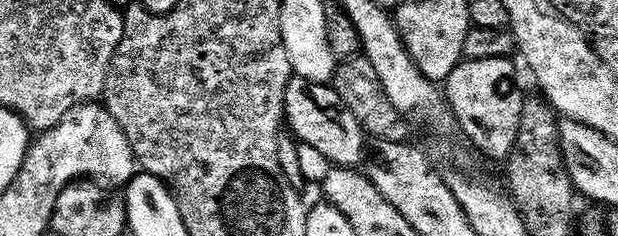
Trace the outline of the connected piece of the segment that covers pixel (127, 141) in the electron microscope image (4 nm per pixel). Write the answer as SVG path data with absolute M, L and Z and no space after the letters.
M95 101L76 106L59 125L40 134L30 144L24 165L45 171L45 175L41 175L41 183L53 183L53 187L61 183L61 191L76 179L88 177L101 180L107 189L113 191L118 188L117 185L127 185L137 171L130 136L123 133L109 111Z

